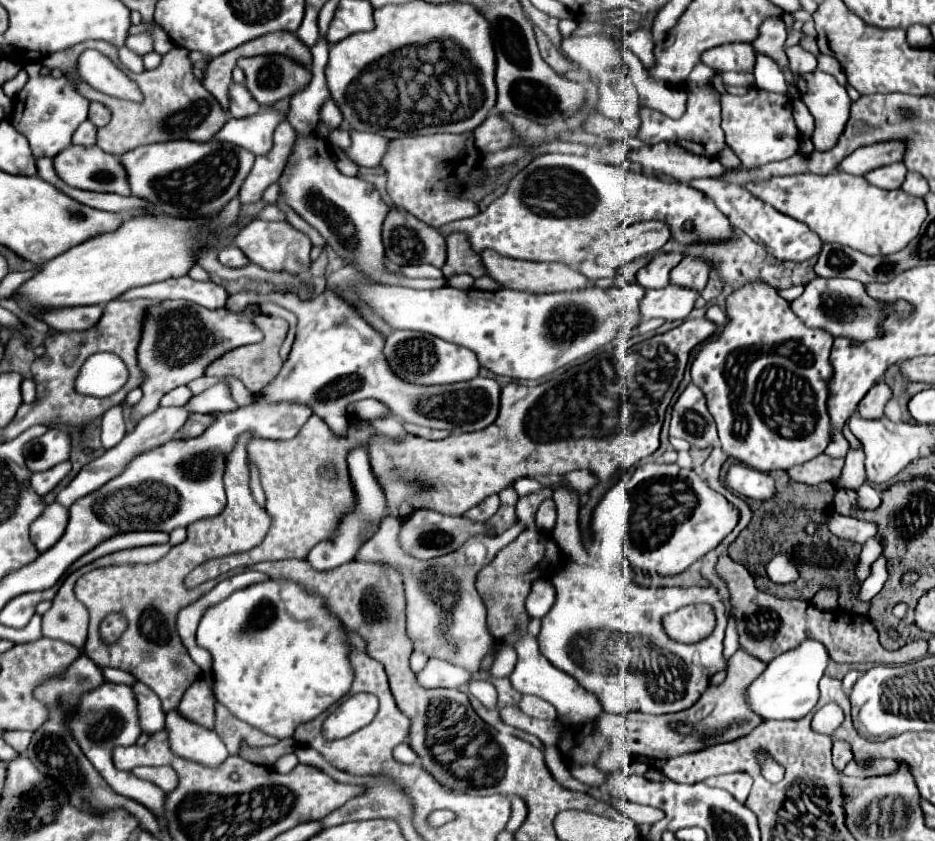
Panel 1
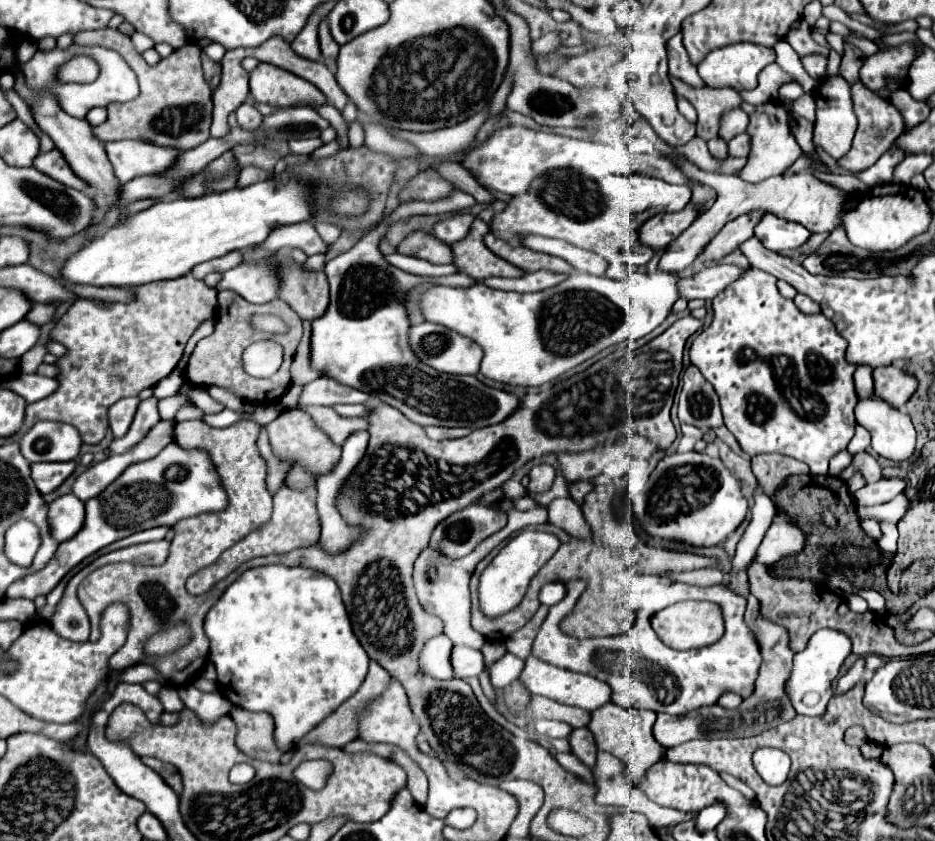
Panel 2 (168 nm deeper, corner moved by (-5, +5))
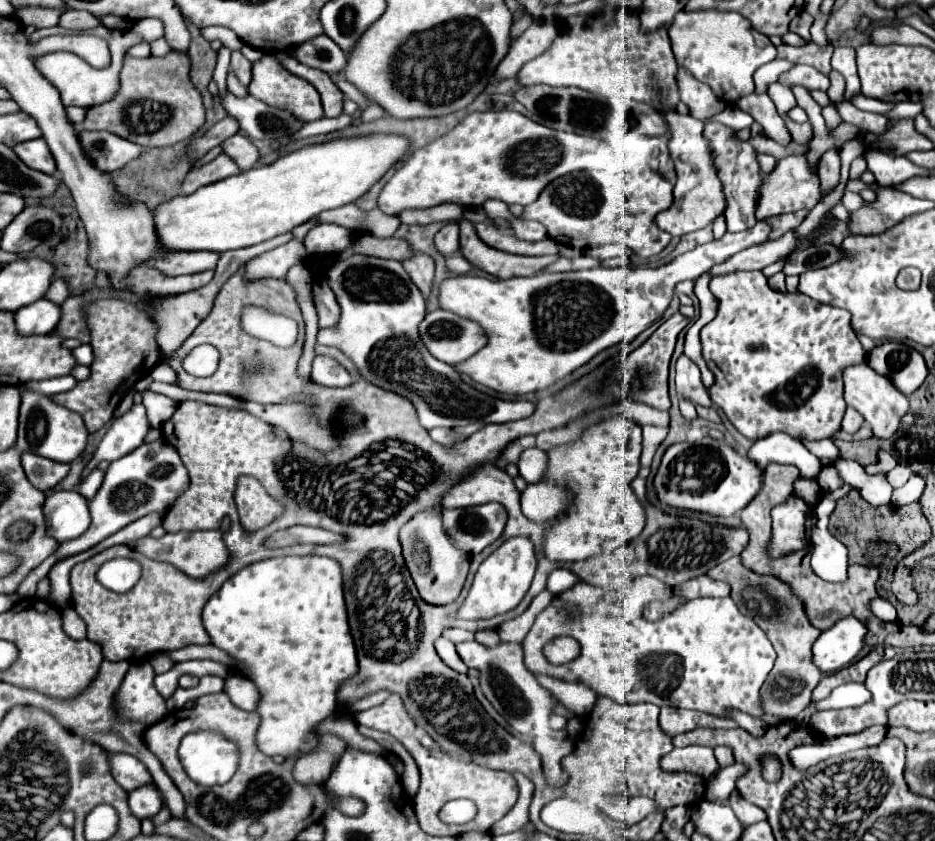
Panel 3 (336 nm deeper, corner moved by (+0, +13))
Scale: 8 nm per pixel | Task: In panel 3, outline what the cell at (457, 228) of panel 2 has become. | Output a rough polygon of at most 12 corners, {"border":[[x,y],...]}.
{"border":[[444,224],[434,244],[442,256],[452,256],[458,246],[458,224]]}

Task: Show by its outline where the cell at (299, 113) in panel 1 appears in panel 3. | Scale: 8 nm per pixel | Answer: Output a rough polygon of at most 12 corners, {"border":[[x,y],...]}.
{"border":[[229,72],[227,88],[237,97],[248,95],[236,76]]}

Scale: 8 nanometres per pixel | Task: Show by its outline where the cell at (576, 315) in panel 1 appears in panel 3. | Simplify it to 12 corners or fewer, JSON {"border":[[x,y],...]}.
{"border":[[730,234],[660,268],[448,278],[440,308],[488,344],[458,374],[550,388],[662,318],[674,288],[768,240]]}

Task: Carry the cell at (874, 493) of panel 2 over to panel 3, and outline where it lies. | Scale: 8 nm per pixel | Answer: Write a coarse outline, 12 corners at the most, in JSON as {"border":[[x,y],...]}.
{"border":[[896,466],[888,472],[894,488],[908,482],[914,472],[908,466]]}

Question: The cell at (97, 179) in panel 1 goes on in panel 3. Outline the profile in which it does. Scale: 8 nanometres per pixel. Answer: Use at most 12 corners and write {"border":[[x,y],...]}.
{"border":[[44,138],[20,142],[16,156],[44,174],[56,172]]}

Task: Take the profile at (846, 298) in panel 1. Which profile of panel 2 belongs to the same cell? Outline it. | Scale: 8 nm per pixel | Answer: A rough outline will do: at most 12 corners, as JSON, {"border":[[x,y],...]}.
{"border":[[805,294],[795,296],[795,306],[803,314],[821,314],[815,304]]}

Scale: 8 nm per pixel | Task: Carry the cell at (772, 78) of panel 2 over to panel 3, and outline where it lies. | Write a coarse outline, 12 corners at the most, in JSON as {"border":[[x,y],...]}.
{"border":[[794,66],[790,82],[826,92],[828,76],[812,66]]}

